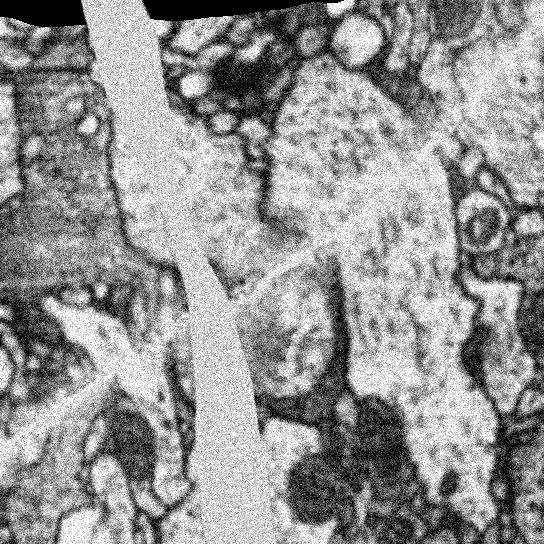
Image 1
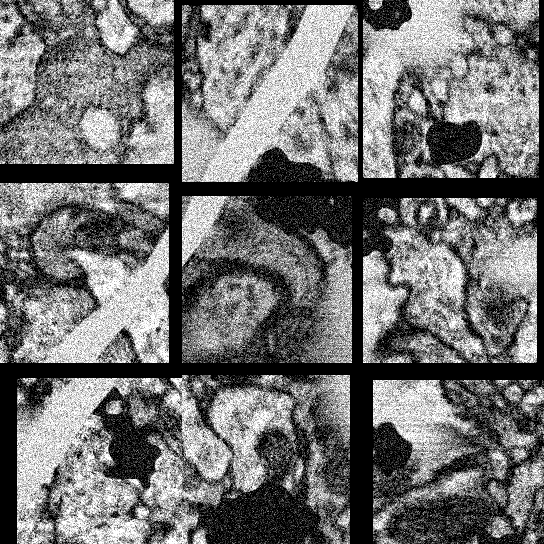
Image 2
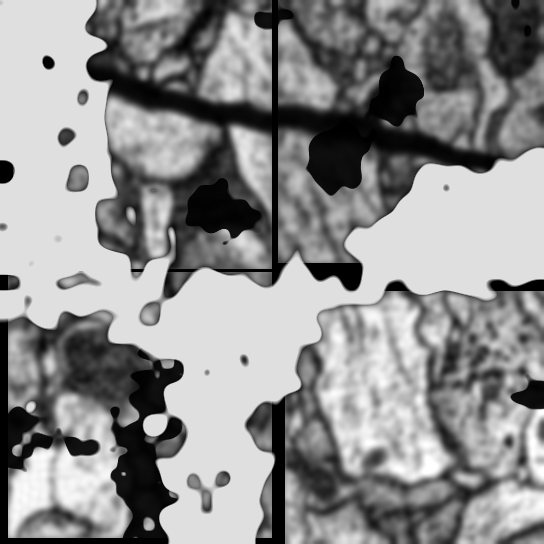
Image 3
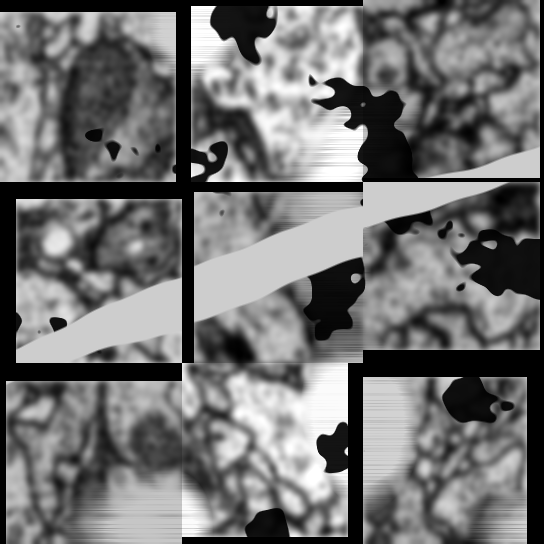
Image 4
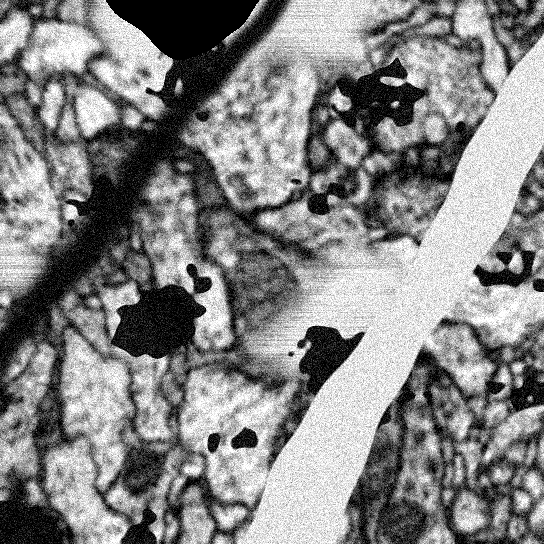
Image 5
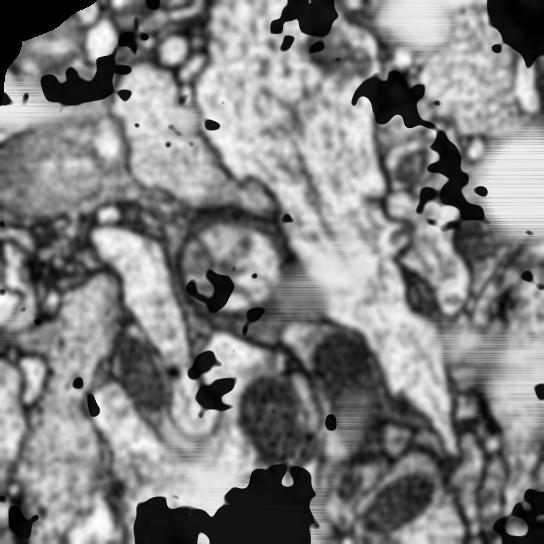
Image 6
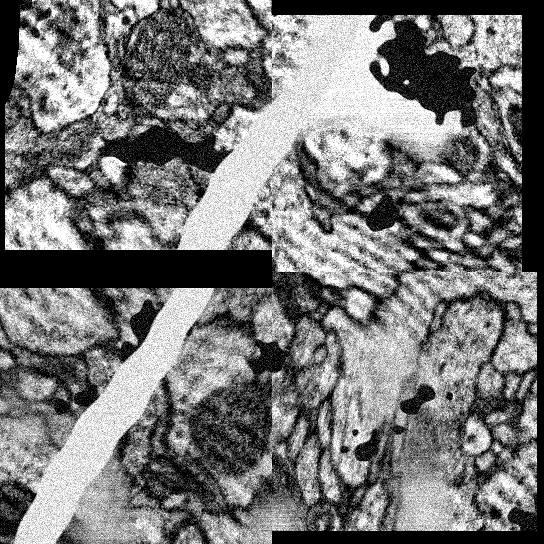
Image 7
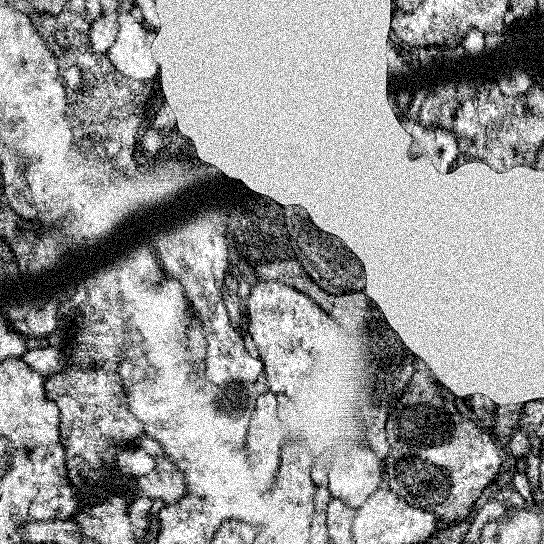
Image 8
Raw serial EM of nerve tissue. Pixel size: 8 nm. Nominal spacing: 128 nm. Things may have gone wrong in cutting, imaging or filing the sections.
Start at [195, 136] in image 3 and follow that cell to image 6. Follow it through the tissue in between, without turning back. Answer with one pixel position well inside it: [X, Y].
[170, 156]

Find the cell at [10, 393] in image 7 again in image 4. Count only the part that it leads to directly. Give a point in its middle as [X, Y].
[63, 438]

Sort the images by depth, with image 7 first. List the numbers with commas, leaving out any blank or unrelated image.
7, 4, 5, 8, 2, 6, 1, 3

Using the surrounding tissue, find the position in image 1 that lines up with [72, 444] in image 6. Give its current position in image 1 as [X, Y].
[73, 503]

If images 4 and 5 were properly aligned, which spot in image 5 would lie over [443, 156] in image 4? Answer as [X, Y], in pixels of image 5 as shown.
[398, 206]

